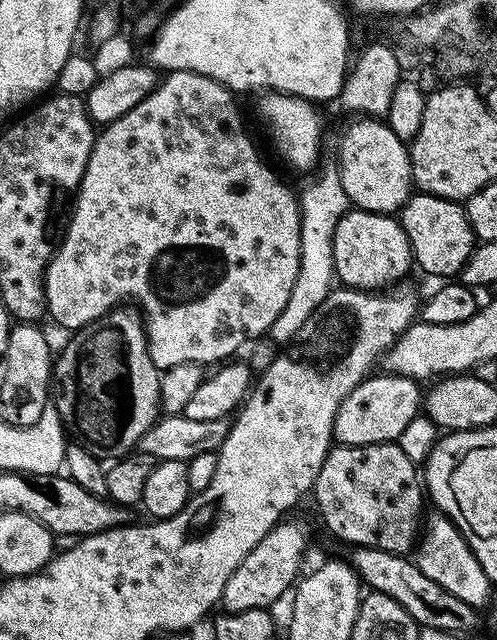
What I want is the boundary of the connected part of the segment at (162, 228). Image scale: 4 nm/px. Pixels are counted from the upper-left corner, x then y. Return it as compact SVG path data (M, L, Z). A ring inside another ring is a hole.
M171 72L158 79L155 90L151 90L151 94L147 94L147 98L139 102L139 106L127 110L123 118L115 118L115 122L100 129L98 138L93 143L93 153L87 162L87 170L75 193L77 205L74 208L72 205L67 216L69 225L66 228L64 225L63 235L56 245L53 258L45 268L45 306L48 319L53 319L55 323L69 328L68 330L76 330L105 316L116 307L132 302L143 317L151 362L155 362L159 370L184 364L210 366L216 360L228 361L232 352L239 351L241 347L242 351L250 342L268 333L272 323L283 313L299 272L301 210L298 193L294 190L292 192L281 181L280 174L261 157L256 142L249 137L249 132L241 121L241 108L236 99L238 97L224 84L203 74Z

